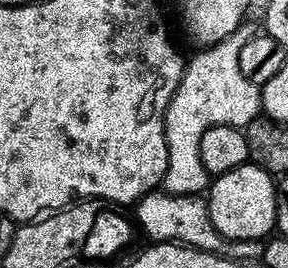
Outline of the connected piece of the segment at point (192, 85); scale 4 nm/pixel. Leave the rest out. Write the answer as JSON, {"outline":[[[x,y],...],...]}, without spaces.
{"outline":[[[248,24],[238,26],[237,31],[227,36],[222,42],[214,42],[212,46],[198,49],[198,54],[188,59],[185,75],[181,77],[179,88],[171,100],[165,113],[165,139],[167,140],[167,172],[163,176],[161,186],[166,194],[191,194],[201,196],[211,185],[211,175],[205,171],[199,156],[199,140],[203,132],[212,126],[235,126],[244,128],[248,122],[262,113],[261,91],[243,71],[239,69],[239,52],[243,52],[243,44],[254,36],[254,27]]]}

